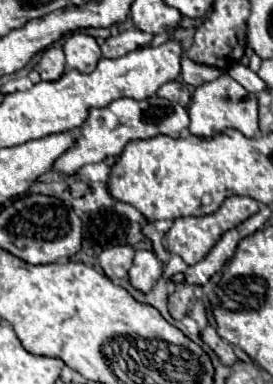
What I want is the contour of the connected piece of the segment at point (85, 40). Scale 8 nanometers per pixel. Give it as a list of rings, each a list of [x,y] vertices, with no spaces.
[[[83,32],[69,34],[65,38],[63,50],[65,50],[67,66],[75,68],[75,70],[79,70],[83,74],[93,72],[99,58],[101,58],[101,48],[99,48],[97,40],[91,38],[89,34],[83,34]]]

